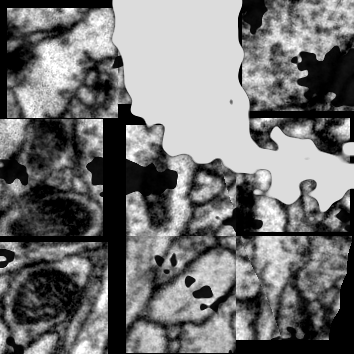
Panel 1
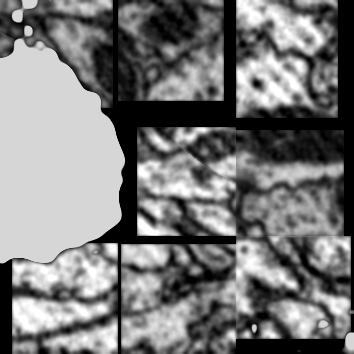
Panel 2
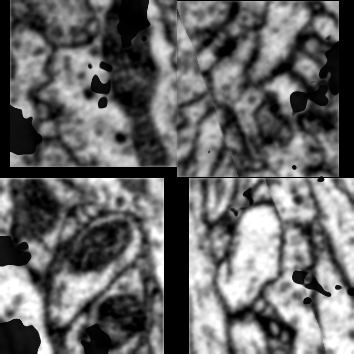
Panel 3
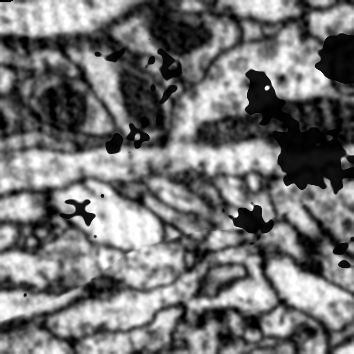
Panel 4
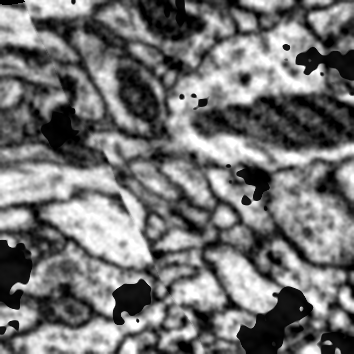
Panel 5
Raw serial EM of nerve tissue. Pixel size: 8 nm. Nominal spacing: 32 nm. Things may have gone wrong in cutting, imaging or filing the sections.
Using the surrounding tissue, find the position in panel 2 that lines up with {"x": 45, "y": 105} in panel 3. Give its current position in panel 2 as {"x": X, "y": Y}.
{"x": 253, "y": 40}

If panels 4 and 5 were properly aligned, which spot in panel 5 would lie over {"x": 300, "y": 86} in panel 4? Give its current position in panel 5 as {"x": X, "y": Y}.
{"x": 293, "y": 82}

